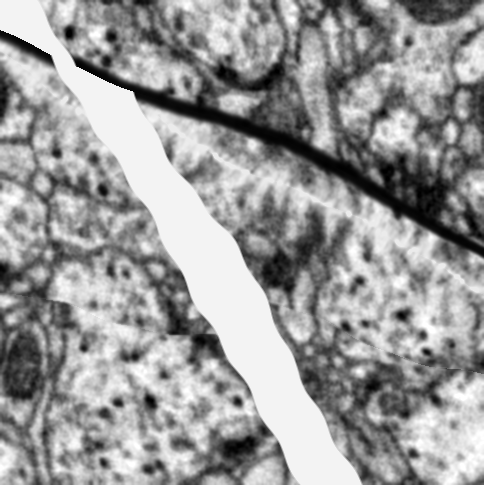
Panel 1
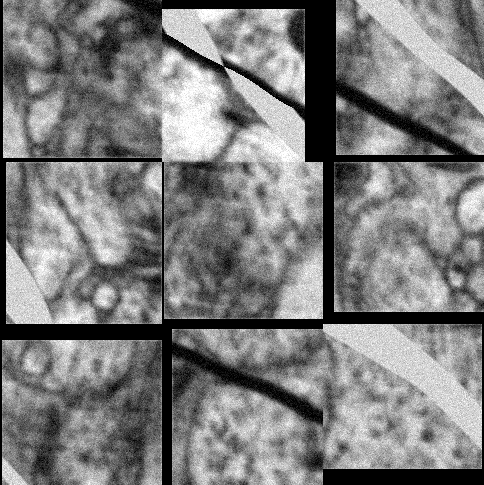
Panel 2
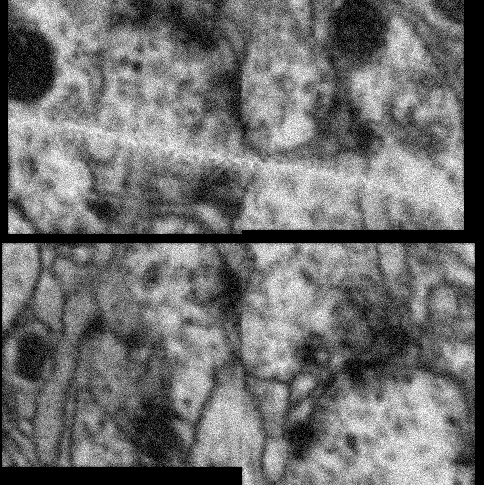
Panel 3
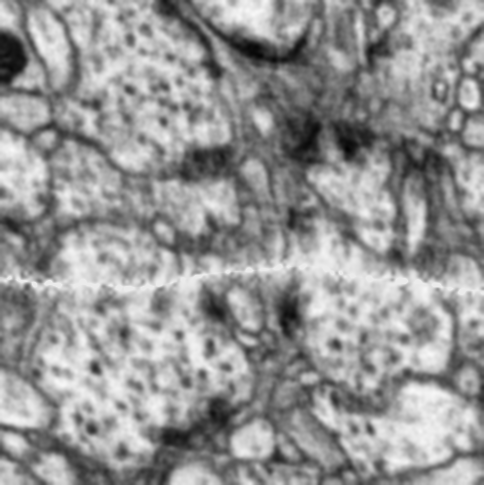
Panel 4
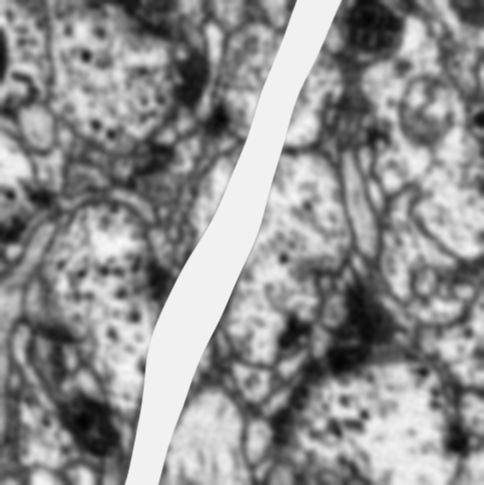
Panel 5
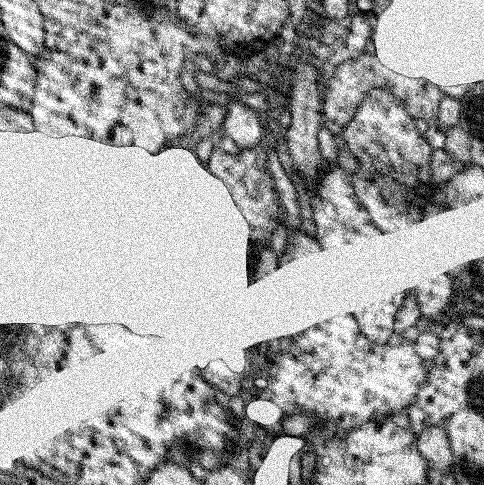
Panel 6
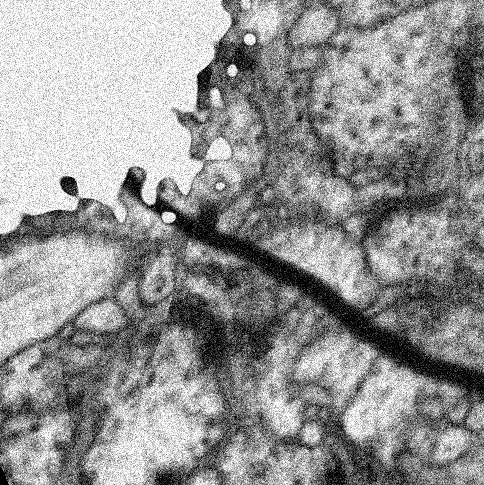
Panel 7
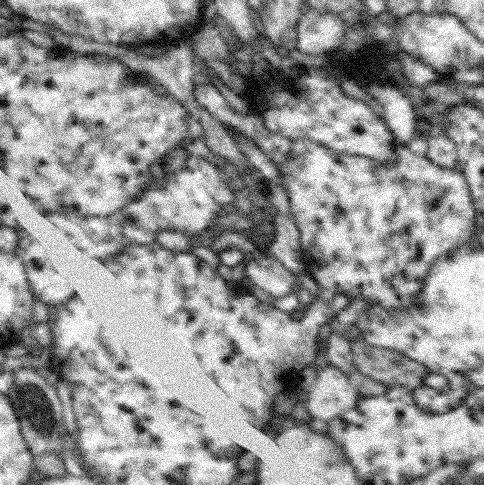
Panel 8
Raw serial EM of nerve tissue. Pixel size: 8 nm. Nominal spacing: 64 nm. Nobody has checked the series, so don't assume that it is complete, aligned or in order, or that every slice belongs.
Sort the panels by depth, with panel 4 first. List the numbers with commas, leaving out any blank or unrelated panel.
4, 8, 1, 6, 2, 7, 5, 3

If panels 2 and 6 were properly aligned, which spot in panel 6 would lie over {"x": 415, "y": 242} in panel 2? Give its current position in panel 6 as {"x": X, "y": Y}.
{"x": 394, "y": 100}

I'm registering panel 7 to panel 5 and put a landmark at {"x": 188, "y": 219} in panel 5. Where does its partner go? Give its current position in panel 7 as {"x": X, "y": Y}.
{"x": 273, "y": 223}

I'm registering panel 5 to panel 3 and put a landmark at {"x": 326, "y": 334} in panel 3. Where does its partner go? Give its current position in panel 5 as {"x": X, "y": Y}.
{"x": 309, "y": 320}

